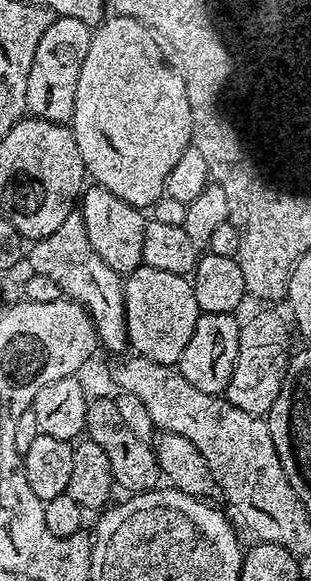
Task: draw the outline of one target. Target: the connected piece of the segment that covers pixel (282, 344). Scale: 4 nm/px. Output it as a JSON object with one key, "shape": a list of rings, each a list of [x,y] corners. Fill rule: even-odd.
{"shape":[[[265,311],[248,322],[245,321],[239,328],[237,355],[230,381],[223,392],[227,402],[247,414],[265,415],[277,397],[290,353],[289,335],[284,321],[279,316]]]}

